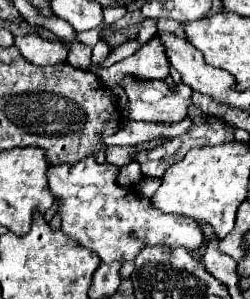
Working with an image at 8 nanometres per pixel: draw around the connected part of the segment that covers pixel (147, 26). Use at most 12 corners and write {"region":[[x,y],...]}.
{"region":[[146,18],[136,40],[146,44],[158,32],[156,20]]}

